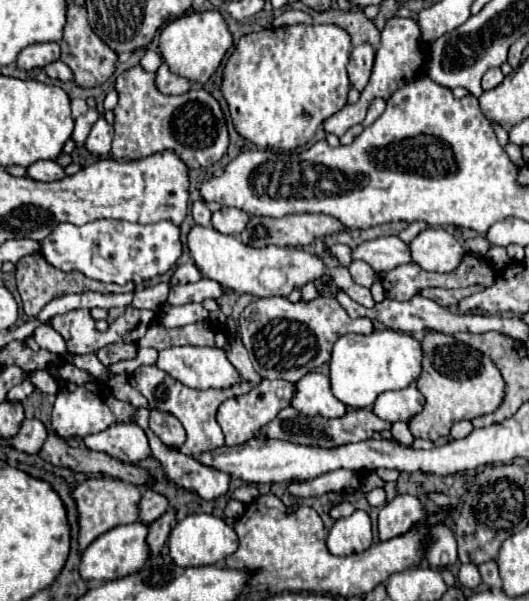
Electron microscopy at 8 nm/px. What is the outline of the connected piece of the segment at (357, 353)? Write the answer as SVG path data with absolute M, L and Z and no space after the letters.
M381 330L369 336L345 334L333 346L329 360L331 392L351 408L371 408L375 398L387 390L401 390L421 374L421 344L405 332Z

